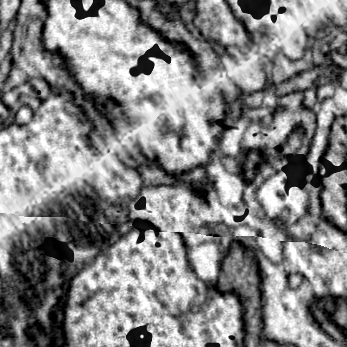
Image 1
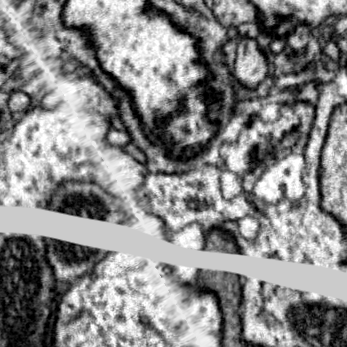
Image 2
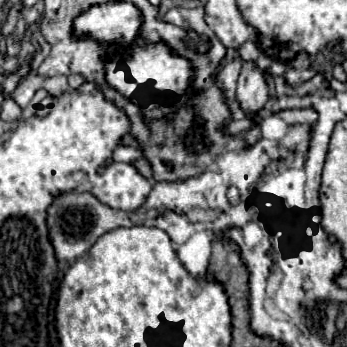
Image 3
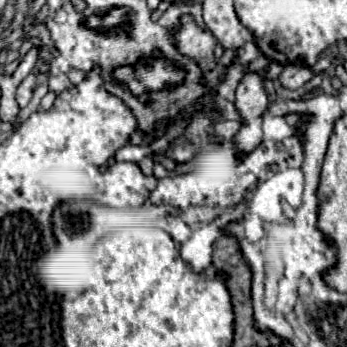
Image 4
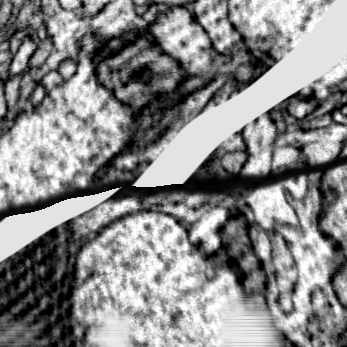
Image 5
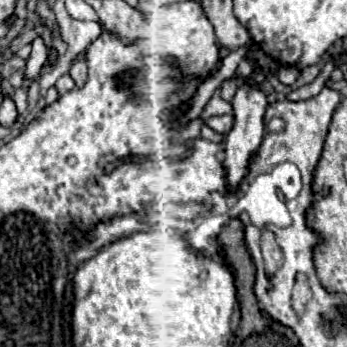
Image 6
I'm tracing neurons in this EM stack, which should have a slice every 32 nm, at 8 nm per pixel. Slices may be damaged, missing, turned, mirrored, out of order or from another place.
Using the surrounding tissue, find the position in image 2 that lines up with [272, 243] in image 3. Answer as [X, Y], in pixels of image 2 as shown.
[269, 228]

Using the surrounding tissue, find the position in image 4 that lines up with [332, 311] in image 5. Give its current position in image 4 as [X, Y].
[314, 295]

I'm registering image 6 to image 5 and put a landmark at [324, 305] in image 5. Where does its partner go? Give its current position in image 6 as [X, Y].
[307, 285]

